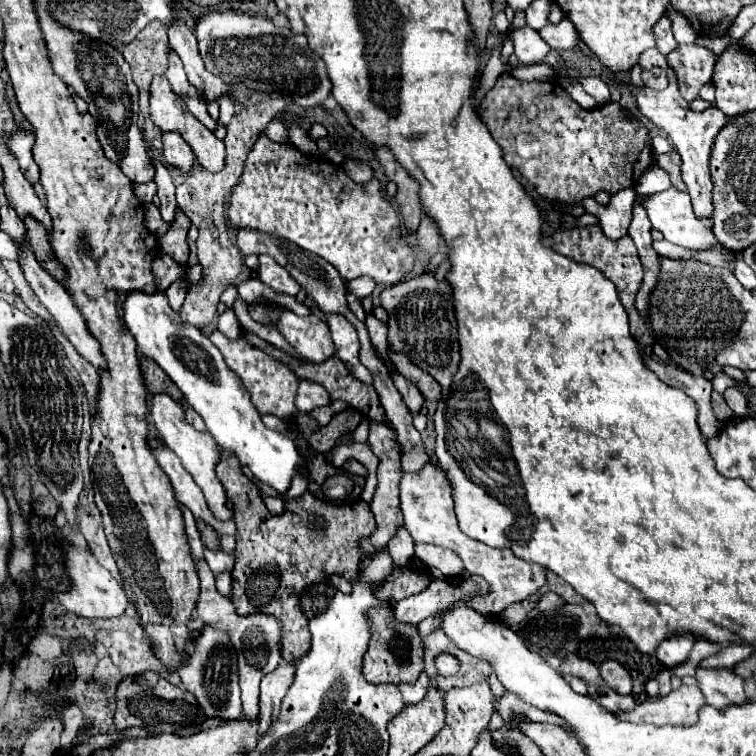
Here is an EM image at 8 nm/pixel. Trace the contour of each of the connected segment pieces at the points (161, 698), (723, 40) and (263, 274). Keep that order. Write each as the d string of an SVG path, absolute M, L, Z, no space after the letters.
M143 672L137 676L127 676L117 686L117 712L115 712L115 730L125 732L127 728L143 728L151 734L163 734L163 732L181 732L191 724L191 718L203 718L205 716L199 710L193 710L193 704L197 704L197 698L189 694L187 690L181 690L173 684L169 684L165 678L161 678L155 672Z
M719 36L719 38L713 38L713 40L711 38L699 38L697 44L709 46L709 50L713 50L715 56L719 56L727 48L727 44L731 44L731 38L729 36Z
M261 254L259 256L257 278L261 282L265 282L267 286L271 286L273 290L285 292L289 296L295 296L301 290L301 286L297 284L297 280L281 264L277 264L269 254Z

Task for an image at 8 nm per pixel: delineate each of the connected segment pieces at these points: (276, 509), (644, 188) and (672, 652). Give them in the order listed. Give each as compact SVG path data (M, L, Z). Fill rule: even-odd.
M261 494L267 510L271 512L271 514L275 514L275 516L279 516L279 514L283 514L285 512L285 500L281 498L281 496L269 496L265 494Z
M655 166L655 168L651 168L649 172L645 172L645 176L643 176L643 184L639 184L635 190L637 190L639 194L653 194L653 192L667 190L669 186L671 186L671 182L669 182L669 174L667 174L663 168Z
M675 636L669 640L663 640L657 648L657 660L665 668L675 668L689 656L689 650L693 648L693 636Z

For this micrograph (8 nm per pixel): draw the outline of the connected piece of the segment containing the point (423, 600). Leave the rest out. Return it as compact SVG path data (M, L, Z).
M471 576L469 582L465 580L465 582L451 586L445 580L437 578L417 596L409 596L405 600L399 600L393 606L393 616L405 624L419 624L421 620L433 616L441 608L445 608L457 600L465 600L467 594L475 594L475 592L477 594L485 592L483 580L477 580Z

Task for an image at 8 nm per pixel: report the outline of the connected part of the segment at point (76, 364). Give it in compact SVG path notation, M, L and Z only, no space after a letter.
M65 350L69 362L73 364L73 368L79 372L79 378L81 378L81 384L85 386L87 390L87 400L91 406L95 406L95 400L97 400L97 384L99 384L99 374L97 374L97 368L93 368L93 364L89 364L83 356L77 354L77 350L71 350L71 356L69 352Z

